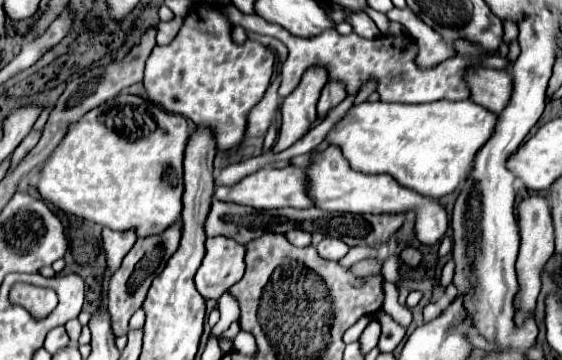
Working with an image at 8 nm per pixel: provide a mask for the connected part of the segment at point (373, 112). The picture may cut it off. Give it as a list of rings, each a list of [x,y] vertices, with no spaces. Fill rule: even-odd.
[[[472,100],[460,102],[430,102],[430,104],[388,104],[388,102],[362,102],[360,106],[352,106],[344,120],[340,120],[326,140],[330,144],[338,144],[344,158],[350,162],[354,170],[368,172],[368,174],[390,174],[394,176],[404,188],[410,188],[422,196],[442,198],[452,194],[460,182],[470,176],[474,168],[474,154],[490,140],[494,134],[494,126],[498,124],[498,114],[478,106]]]

